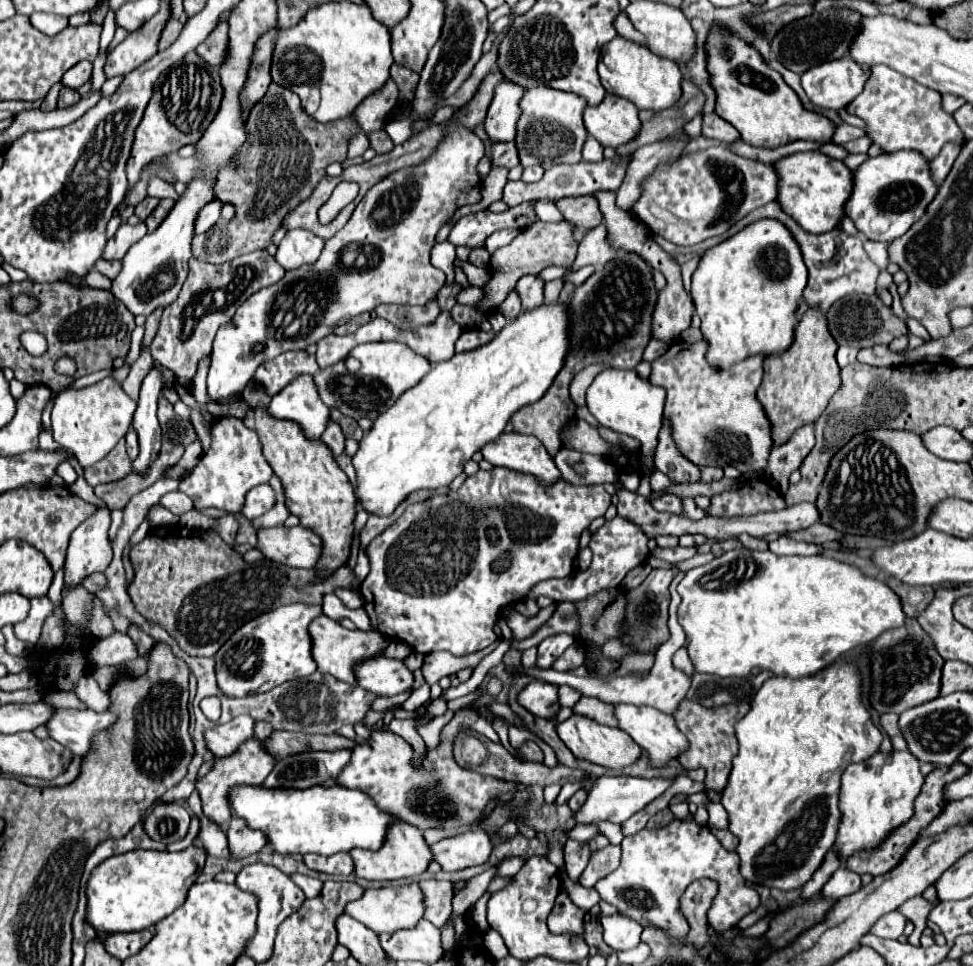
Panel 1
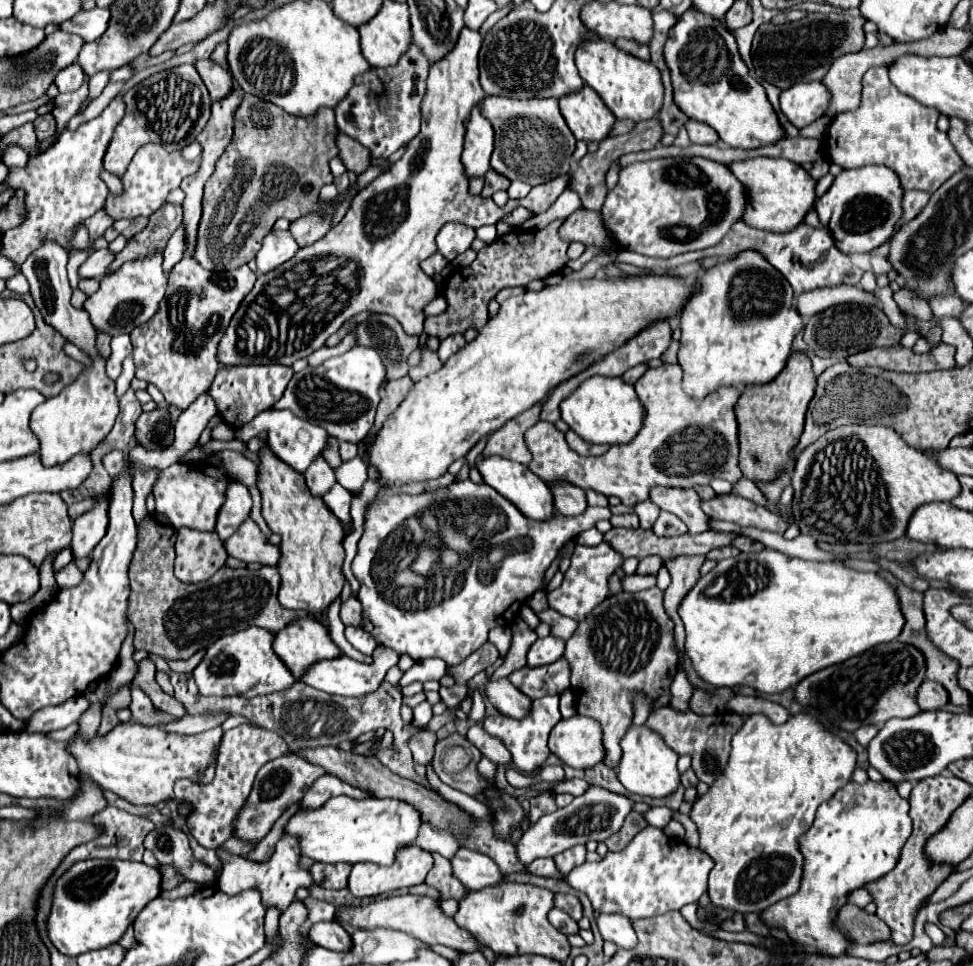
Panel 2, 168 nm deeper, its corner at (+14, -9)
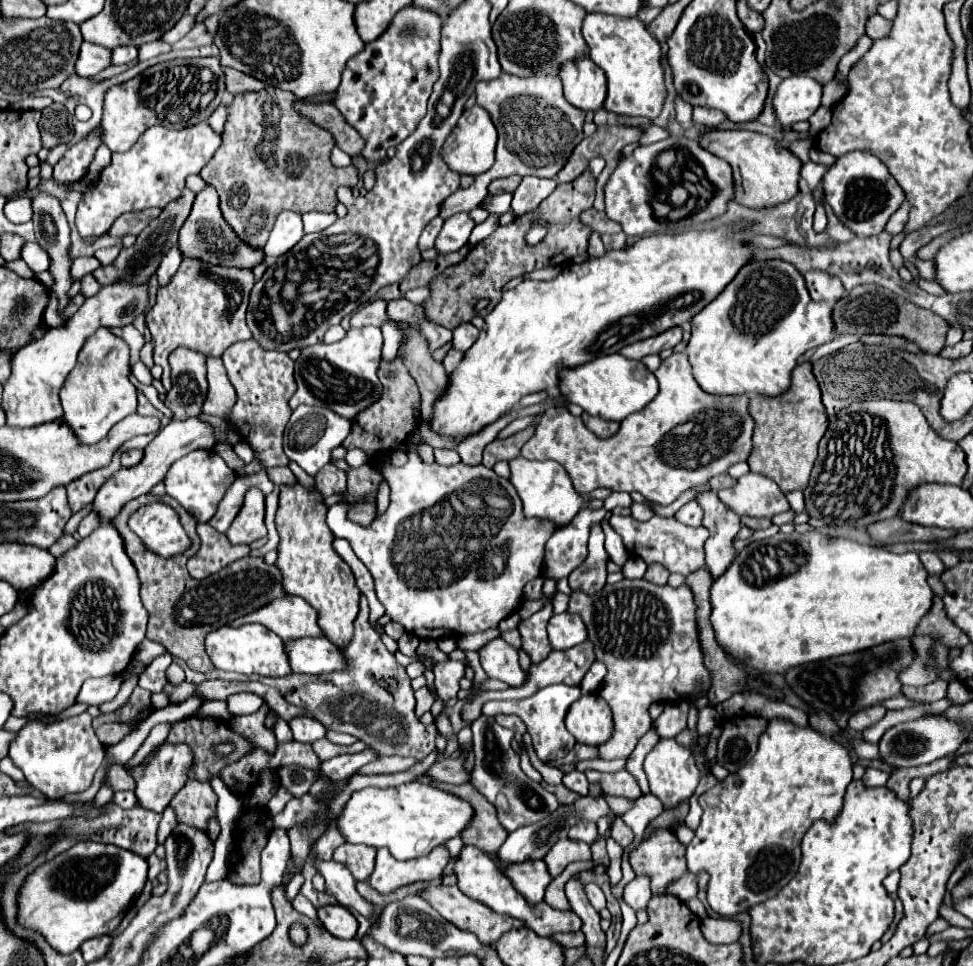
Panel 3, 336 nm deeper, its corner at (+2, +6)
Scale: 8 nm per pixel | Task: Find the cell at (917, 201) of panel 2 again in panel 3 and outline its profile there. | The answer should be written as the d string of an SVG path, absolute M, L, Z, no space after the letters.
M906 200L906 202L898 208L898 212L888 220L886 230L888 230L890 234L900 234L900 232L904 230L904 224L908 222L908 214L910 214L910 210L912 210L912 204Z

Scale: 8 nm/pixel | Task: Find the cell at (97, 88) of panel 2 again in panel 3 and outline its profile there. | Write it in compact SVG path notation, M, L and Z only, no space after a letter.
M120 46L112 50L112 66L120 66L120 64L130 64L132 60L136 60L138 56L138 48L132 46Z

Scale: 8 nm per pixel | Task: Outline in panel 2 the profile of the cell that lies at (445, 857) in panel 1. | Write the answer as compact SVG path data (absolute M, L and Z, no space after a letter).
M460 847L450 863L454 869L454 877L470 889L494 887L496 883L504 881L504 873L498 869L498 865L478 851Z

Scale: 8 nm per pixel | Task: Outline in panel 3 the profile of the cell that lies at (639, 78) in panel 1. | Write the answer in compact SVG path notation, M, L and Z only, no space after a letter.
M586 14L582 26L584 40L590 48L590 60L598 64L608 78L608 96L604 108L626 116L646 116L654 120L666 100L664 68L660 64L660 44L638 18L620 18L604 14Z

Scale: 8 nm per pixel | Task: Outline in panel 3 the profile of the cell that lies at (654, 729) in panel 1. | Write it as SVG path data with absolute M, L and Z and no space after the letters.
M660 738L658 740L658 744L644 758L644 772L650 782L650 792L654 796L658 796L666 808L676 806L682 800L688 800L692 796L692 792L696 790L698 780L702 776L700 770L696 768L690 748L676 742L676 738Z

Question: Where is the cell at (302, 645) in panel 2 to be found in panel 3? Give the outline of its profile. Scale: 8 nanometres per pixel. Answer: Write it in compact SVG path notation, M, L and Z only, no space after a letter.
M284 596L284 600L274 600L274 604L268 604L264 608L260 608L260 612L252 612L244 618L237 618L231 622L232 627L238 627L246 622L258 622L262 626L266 626L268 630L272 630L274 634L278 634L284 642L290 640L300 640L300 638L308 638L308 636L324 636L322 628L318 626L318 612L304 600L298 596Z

